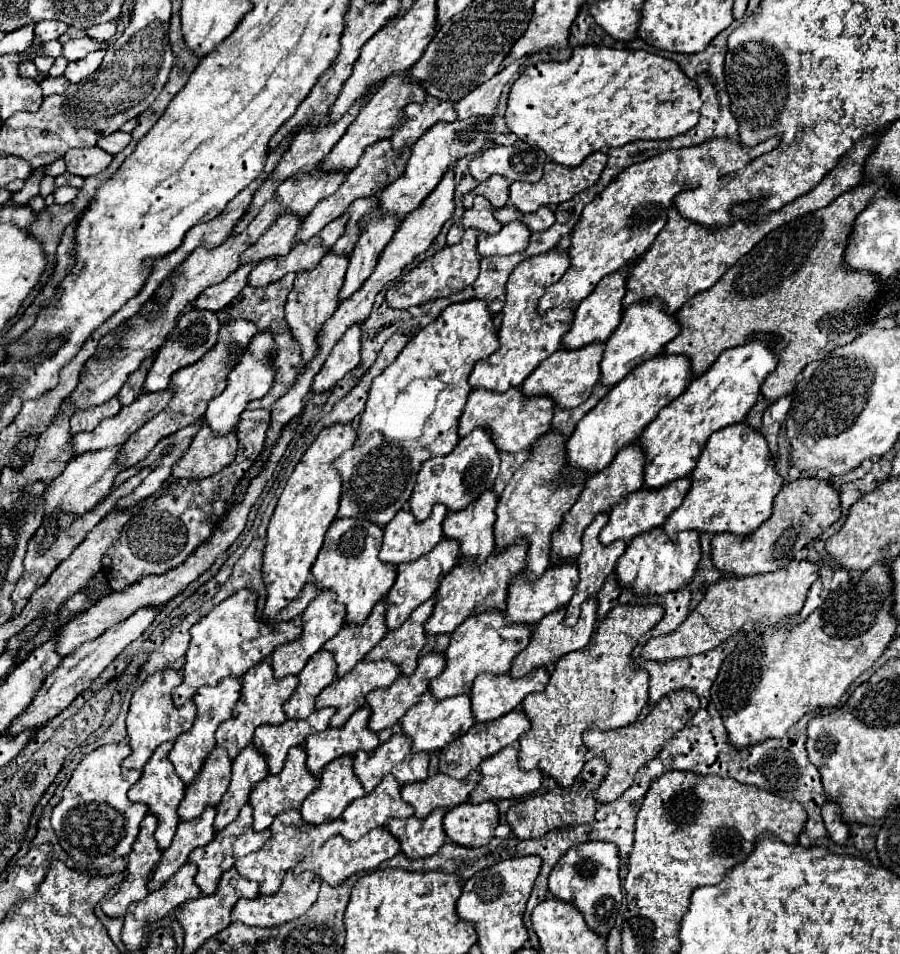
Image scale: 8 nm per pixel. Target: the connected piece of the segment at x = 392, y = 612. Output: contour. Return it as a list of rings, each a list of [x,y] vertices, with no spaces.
[[[444,539],[438,547],[434,547],[424,557],[410,561],[410,563],[404,563],[404,565],[398,565],[398,577],[396,577],[392,589],[388,591],[388,595],[384,597],[384,601],[386,601],[386,627],[390,631],[398,629],[418,605],[422,605],[424,601],[428,601],[436,593],[442,577],[458,563],[458,553],[460,553],[460,545],[456,545],[456,541]]]

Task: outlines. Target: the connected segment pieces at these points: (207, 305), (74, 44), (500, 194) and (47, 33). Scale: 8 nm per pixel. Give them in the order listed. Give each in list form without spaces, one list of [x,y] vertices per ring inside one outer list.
[[[240,265],[232,275],[228,275],[222,283],[216,283],[214,287],[208,287],[204,293],[198,295],[196,307],[198,309],[210,309],[220,311],[224,305],[228,305],[248,283],[248,273],[256,265]]]
[[[88,35],[84,37],[76,37],[76,39],[70,39],[64,43],[64,51],[62,55],[68,59],[68,61],[78,61],[82,57],[86,57],[90,51],[96,51],[96,49],[108,49],[110,41],[96,41]]]
[[[500,175],[490,177],[488,181],[480,183],[476,189],[472,189],[470,193],[464,195],[464,207],[470,209],[474,197],[478,197],[478,195],[484,195],[496,209],[504,207],[504,205],[508,205],[508,181]]]
[[[40,21],[40,23],[36,23],[34,33],[36,33],[36,37],[42,39],[42,43],[46,43],[46,41],[58,39],[66,29],[68,29],[68,25],[60,23],[60,21]]]

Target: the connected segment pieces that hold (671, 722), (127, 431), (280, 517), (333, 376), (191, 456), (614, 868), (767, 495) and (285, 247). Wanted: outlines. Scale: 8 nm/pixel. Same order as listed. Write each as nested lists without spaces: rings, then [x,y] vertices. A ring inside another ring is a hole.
[[[678,691],[678,693],[668,693],[654,709],[646,709],[642,713],[644,719],[634,721],[628,727],[616,729],[616,731],[598,731],[590,729],[584,733],[584,745],[588,749],[590,757],[604,757],[608,761],[608,771],[602,781],[602,785],[596,789],[594,799],[600,803],[610,803],[616,801],[628,787],[634,783],[634,775],[638,773],[640,767],[644,767],[664,745],[696,715],[698,711],[698,699],[694,697],[692,691]]]
[[[168,389],[156,393],[142,393],[130,405],[124,405],[116,417],[108,417],[98,423],[90,433],[78,433],[72,437],[74,455],[86,453],[90,449],[104,449],[110,445],[122,445],[140,425],[152,419],[168,405]]]
[[[332,425],[322,429],[322,433],[308,447],[304,457],[298,461],[294,473],[290,475],[274,515],[268,523],[268,537],[264,547],[264,585],[266,585],[266,605],[264,617],[274,619],[284,607],[288,607],[302,587],[308,583],[310,567],[322,547],[324,535],[336,517],[340,501],[340,475],[332,469],[332,461],[350,449],[356,441],[356,431],[352,425]]]
[[[352,325],[352,329],[348,329],[348,333],[344,333],[344,337],[334,345],[320,373],[314,377],[312,391],[328,391],[360,363],[360,333],[362,325]]]
[[[206,419],[200,421],[200,433],[192,439],[192,445],[182,455],[182,459],[172,467],[172,477],[198,481],[218,473],[228,465],[238,449],[236,429],[230,433],[212,433]]]
[[[606,841],[582,843],[572,847],[552,869],[548,889],[556,899],[574,905],[584,915],[584,921],[590,925],[594,933],[608,935],[610,929],[614,927],[616,915],[620,913],[622,905],[618,869],[620,859],[618,859],[618,847],[614,843]]]
[[[746,423],[728,425],[710,435],[700,453],[698,465],[690,475],[690,491],[684,503],[666,519],[664,533],[674,541],[680,531],[752,535],[772,513],[772,501],[782,487],[782,477],[768,461],[766,439]]]
[[[278,217],[276,223],[252,247],[248,247],[248,251],[244,251],[240,263],[286,255],[296,245],[296,233],[300,225],[302,221],[296,221],[296,217]]]

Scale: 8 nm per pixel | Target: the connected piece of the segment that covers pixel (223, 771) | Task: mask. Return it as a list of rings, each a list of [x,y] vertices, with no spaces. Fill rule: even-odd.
[[[214,747],[200,775],[194,779],[192,785],[186,787],[184,799],[178,807],[178,817],[182,821],[196,819],[204,813],[208,805],[216,807],[230,785],[230,759],[228,753],[220,747]]]

